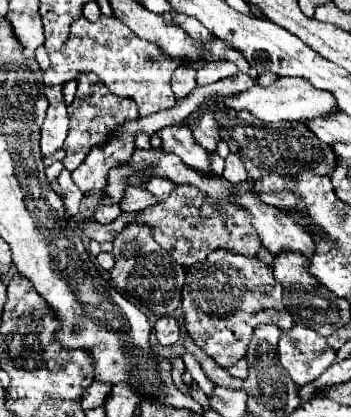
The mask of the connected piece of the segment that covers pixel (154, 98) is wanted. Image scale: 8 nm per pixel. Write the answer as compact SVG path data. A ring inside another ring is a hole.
M80 17L70 27L70 39L64 43L60 51L54 51L50 55L50 67L44 73L44 91L50 101L42 131L40 131L40 145L42 155L52 155L58 151L68 135L68 113L62 97L62 85L68 79L76 79L78 73L90 71L100 77L100 81L110 89L110 93L118 97L134 99L140 111L140 117L148 117L156 111L170 109L176 103L176 97L170 89L170 77L174 69L182 65L180 57L166 55L158 45L150 41L138 39L130 27L126 27L118 17L100 17L98 21L88 21L86 17Z

